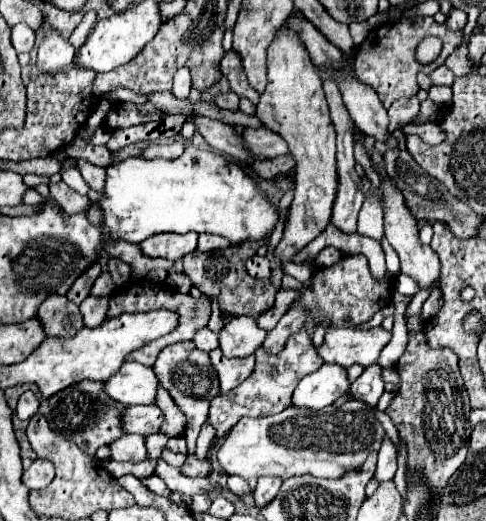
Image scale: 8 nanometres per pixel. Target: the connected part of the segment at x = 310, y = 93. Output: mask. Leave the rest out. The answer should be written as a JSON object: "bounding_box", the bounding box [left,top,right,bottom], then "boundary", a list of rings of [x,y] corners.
{"bounding_box":[256,21,338,265],"boundary":[[[288,21],[282,23],[268,47],[268,87],[260,95],[256,117],[268,129],[274,129],[290,147],[296,161],[294,199],[286,221],[284,237],[276,247],[276,259],[284,265],[308,241],[316,239],[332,217],[332,205],[338,191],[336,173],[336,131],[322,91],[322,79],[310,59],[310,53]]]}

